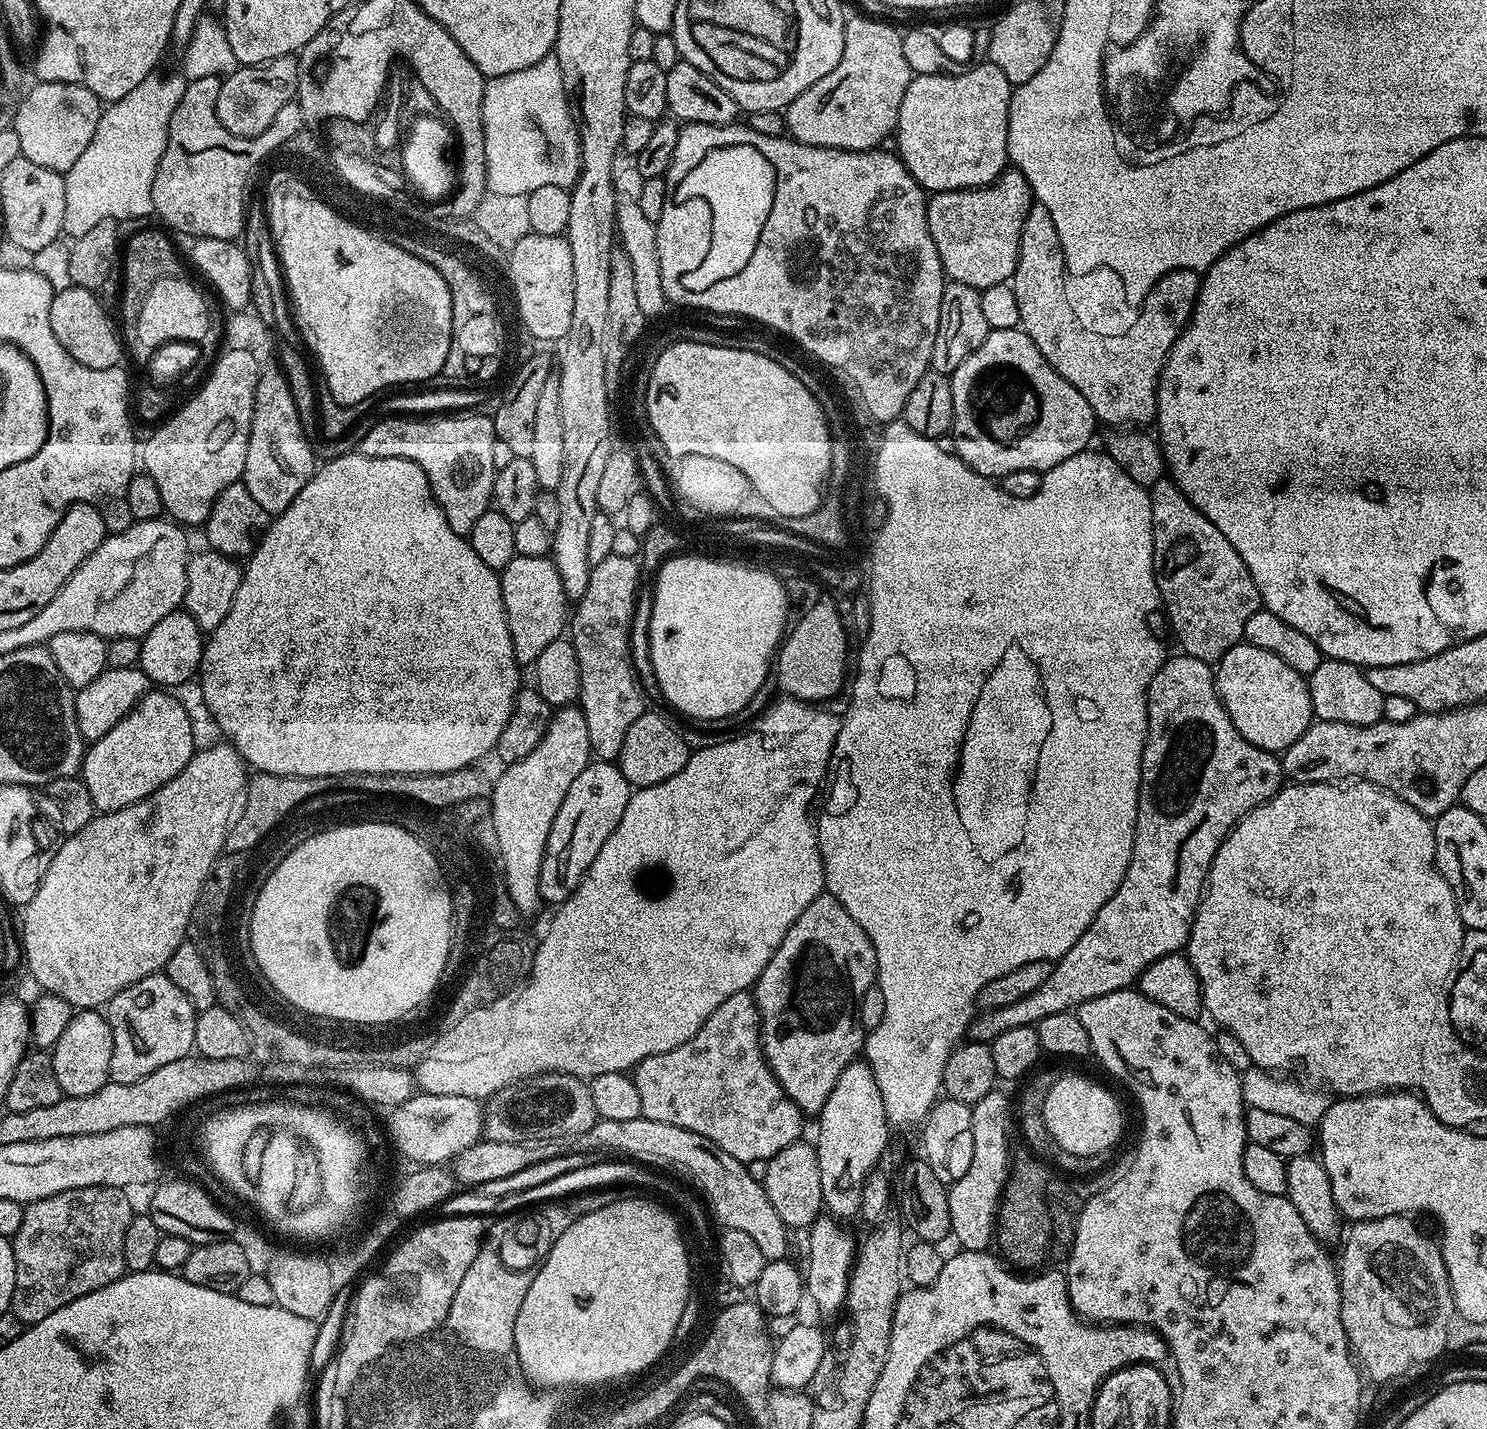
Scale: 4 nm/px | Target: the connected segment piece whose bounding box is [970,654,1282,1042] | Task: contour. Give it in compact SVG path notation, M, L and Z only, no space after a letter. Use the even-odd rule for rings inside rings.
M1177 654L1173 660L1172 657L1165 659L1148 687L1148 737L1140 767L1136 833L1130 866L1122 878L1120 889L1110 902L1106 902L1106 906L1102 906L1102 910L1098 910L1082 938L1070 946L1061 960L1053 963L1050 978L1046 978L1034 994L1026 994L1026 998L1012 1002L1010 1006L981 1011L971 1021L971 1039L991 1042L1006 1030L1035 1026L1050 1014L1071 1012L1090 998L1135 985L1148 964L1158 962L1158 958L1163 956L1179 953L1188 943L1192 920L1208 878L1208 868L1220 844L1242 817L1268 801L1281 787L1281 761L1273 753L1242 738L1216 691L1213 665L1183 654Z

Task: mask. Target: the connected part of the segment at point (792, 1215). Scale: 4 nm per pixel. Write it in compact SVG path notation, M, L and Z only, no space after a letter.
M797 1142L786 1146L778 1154L767 1161L768 1168L762 1175L762 1183L766 1198L770 1198L770 1206L778 1210L778 1218L782 1218L785 1228L795 1230L807 1229L821 1215L824 1208L822 1194L822 1174L818 1170L818 1154L811 1143Z

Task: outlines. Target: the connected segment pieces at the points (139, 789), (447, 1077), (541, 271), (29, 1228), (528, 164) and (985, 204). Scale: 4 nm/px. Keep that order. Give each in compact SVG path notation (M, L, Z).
M149 690L140 701L126 714L126 718L122 718L114 726L114 730L110 730L100 740L91 741L90 747L85 751L84 762L82 765L82 779L86 790L90 790L90 798L94 802L94 806L101 812L113 812L119 808L130 806L134 802L138 802L142 798L146 798L150 794L154 794L154 790L158 790L166 782L170 782L170 778L174 778L186 766L186 762L190 762L193 752L197 751L196 736L194 733L194 725L192 720L186 714L186 710L182 706L182 702L178 702L175 695L168 690Z
M779 699L774 701L757 718L756 725L749 732L744 732L741 736L734 737L733 740L720 740L717 744L708 744L705 748L698 749L697 752L695 749L689 755L686 766L682 766L682 770L678 770L678 774L674 774L674 778L666 778L666 782L658 782L658 786L646 786L645 788L637 788L633 791L630 802L622 813L622 822L618 822L618 826L614 826L614 834L610 834L610 838L606 838L606 842L602 842L602 850L598 850L598 858L594 858L594 862L590 862L582 882L576 887L572 897L565 904L561 904L555 909L556 917L549 922L548 929L545 930L544 937L540 940L540 945L538 943L535 945L532 957L532 971L526 980L528 985L521 992L514 993L513 996L500 996L497 1000L490 1001L485 1008L483 1006L472 1008L462 1021L445 1031L445 1036L439 1037L437 1035L432 1041L429 1052L426 1053L420 1064L416 1065L414 1069L414 1084L420 1092L487 1098L514 1082L524 1080L527 1076L539 1076L542 1072L565 1072L571 1076L579 1076L581 1078L591 1078L598 1074L610 1074L611 1072L628 1072L635 1069L636 1065L641 1064L646 1058L650 1058L654 1054L662 1054L666 1050L674 1050L674 1046L682 1046L682 1042L694 1038L698 1034L700 1027L706 1022L706 1018L710 1018L710 1014L714 1014L714 1010L718 1010L718 1006L722 1006L722 1002L726 1002L726 998L730 998L739 992L749 991L755 985L756 979L760 977L762 970L770 962L774 950L778 950L782 938L786 938L786 930L790 930L790 926L794 926L798 914L802 914L802 910L806 910L806 906L810 906L810 902L814 902L814 898L818 898L825 891L824 859L820 856L820 847L816 841L816 829L813 821L808 821L808 807L811 806L812 799L815 798L816 791L819 790L820 783L824 780L824 775L826 775L825 780L829 775L830 765L833 763L832 751L836 745L838 730L842 723L839 715L835 716L834 713L827 712L824 709L827 707L817 706L815 703L807 700Z
M530 231L507 253L508 280L516 295L516 308L524 328L536 340L563 341L570 330L574 314L574 258L570 258L570 246L564 236L551 236Z
M82 1186L31 1201L25 1207L22 1226L18 1226L18 1234L11 1237L16 1259L16 1285L12 1295L11 1315L19 1318L26 1326L37 1324L42 1322L42 1318L50 1318L54 1310L62 1310L62 1306L94 1290L102 1290L125 1275L122 1242L126 1239L126 1226L130 1226L134 1215L128 1195L122 1188Z
M554 54L540 59L534 66L491 77L484 86L482 120L483 146L486 150L487 182L485 189L494 195L528 195L541 186L570 188L580 172L579 127L570 114L564 72Z
M1015 170L1004 171L985 188L933 192L928 196L928 225L948 280L986 289L1011 281L1022 238L1022 222L1034 197L1028 179Z

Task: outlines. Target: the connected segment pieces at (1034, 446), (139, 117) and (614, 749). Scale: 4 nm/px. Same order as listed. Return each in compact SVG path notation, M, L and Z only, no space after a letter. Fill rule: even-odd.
M1020 328L991 329L986 342L982 342L982 346L978 346L978 350L974 350L974 354L970 354L970 358L966 358L966 362L962 362L962 366L958 366L958 370L951 373L950 379L954 398L951 435L957 446L955 455L959 456L960 461L968 464L979 476L999 478L1006 474L1014 474L1014 470L1034 470L1043 474L1049 468L1058 466L1058 462L1066 462L1066 458L1074 458L1074 454L1085 451L1091 445L1088 443L1091 442L1096 428L1098 429L1098 421L1090 402L1086 402L1086 398L1082 398L1082 394L1078 394L1078 390L1074 390L1074 386L1070 386L1070 382L1066 382L1066 378L1062 378L1062 374L1058 374L1054 370L1054 366L1050 366L1050 362L1046 362L1046 358L1042 358L1042 350L1038 350L1038 346L1034 346L1032 339Z
M202 15L196 19L196 24L190 34L190 42L183 45L184 61L180 68L184 71L184 77L164 76L153 74L138 82L130 94L111 101L101 111L98 130L94 130L94 138L86 150L82 150L82 158L74 162L74 166L64 176L64 189L66 190L66 214L64 215L64 232L69 237L75 238L86 234L86 230L98 226L100 220L114 220L123 222L131 216L149 216L152 211L152 183L154 174L160 165L160 159L164 157L166 150L166 138L170 114L174 114L174 106L182 102L182 94L186 94L186 86L189 80L198 78L227 77L229 72L236 71L238 62L234 58L234 50L230 50L230 38L224 29L223 19Z
M614 555L604 558L591 566L586 594L575 601L570 616L570 639L578 654L580 675L578 707L584 711L586 734L596 760L619 761L622 742L626 742L626 730L630 730L630 726L634 726L637 718L646 711L646 696L636 679L630 650L640 576L642 568L635 559Z

